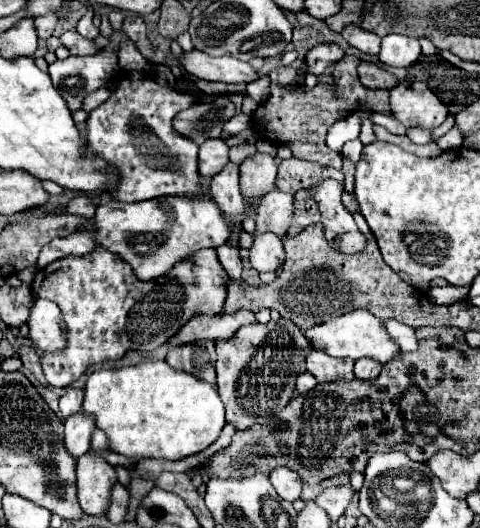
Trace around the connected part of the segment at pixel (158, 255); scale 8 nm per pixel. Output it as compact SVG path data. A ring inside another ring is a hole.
M210 195L202 197L160 197L142 203L122 203L122 201L106 201L96 207L94 215L94 233L92 229L76 231L62 239L52 239L38 257L38 267L46 267L52 261L76 255L82 257L94 249L94 245L102 245L110 253L116 253L122 261L126 261L134 275L140 281L152 281L156 277L166 275L178 261L188 259L200 249L220 247L226 243L230 235L230 225L226 225L218 205L210 199Z

